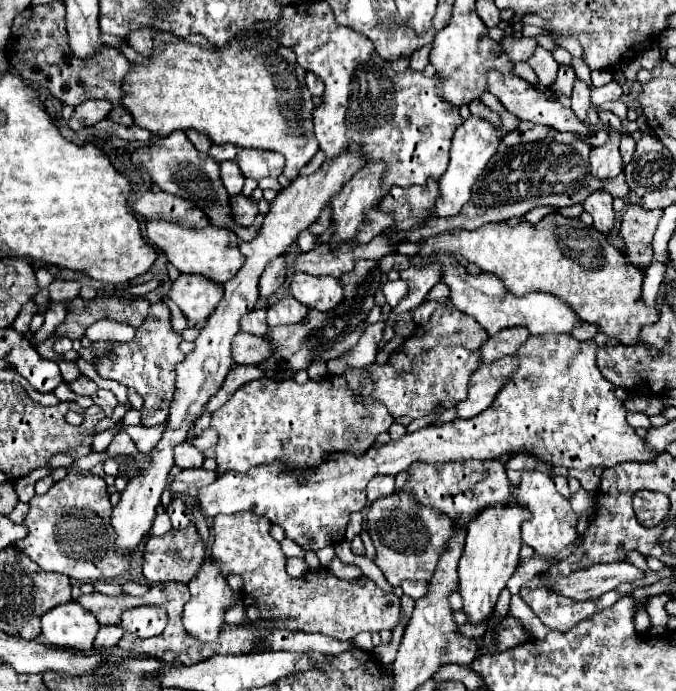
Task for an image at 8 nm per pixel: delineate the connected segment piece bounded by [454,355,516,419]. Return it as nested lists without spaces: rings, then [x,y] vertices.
[[[506,355],[494,363],[482,363],[480,369],[472,375],[468,399],[454,405],[458,419],[476,417],[480,411],[490,407],[496,393],[508,381],[508,377],[516,371],[516,357]]]

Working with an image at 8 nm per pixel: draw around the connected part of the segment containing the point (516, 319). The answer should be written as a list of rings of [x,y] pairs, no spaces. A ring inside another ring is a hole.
[[[416,255],[414,265],[424,265],[424,263],[436,261],[436,259],[444,263],[442,281],[450,287],[450,303],[456,309],[460,309],[462,313],[474,317],[488,331],[488,335],[494,335],[502,329],[516,327],[516,325],[526,327],[532,335],[544,335],[544,333],[572,335],[572,331],[582,325],[582,321],[580,321],[580,317],[576,317],[574,309],[570,309],[566,301],[560,301],[552,293],[526,293],[524,297],[516,297],[514,293],[508,293],[508,289],[504,289],[504,281],[500,281],[500,277],[496,277],[494,273],[482,271],[478,275],[470,275],[466,271],[466,267],[456,263],[454,257],[436,255],[430,259],[422,259]]]

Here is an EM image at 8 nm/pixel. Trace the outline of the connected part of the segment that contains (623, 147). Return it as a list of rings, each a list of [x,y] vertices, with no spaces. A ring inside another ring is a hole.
[[[624,133],[622,135],[622,141],[620,141],[620,153],[622,153],[622,161],[624,161],[624,165],[632,159],[632,153],[634,153],[634,139],[628,135],[628,133]]]

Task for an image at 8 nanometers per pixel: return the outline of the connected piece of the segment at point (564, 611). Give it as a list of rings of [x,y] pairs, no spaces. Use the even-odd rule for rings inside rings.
[[[534,577],[528,585],[524,585],[520,589],[520,597],[544,625],[556,631],[566,631],[614,603],[610,593],[598,601],[572,601],[568,597],[560,597],[558,593],[552,593],[544,581],[540,581],[540,577]]]

